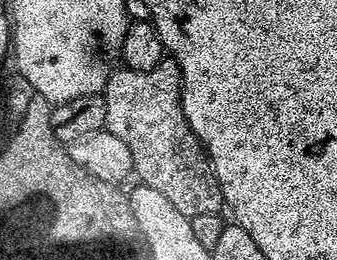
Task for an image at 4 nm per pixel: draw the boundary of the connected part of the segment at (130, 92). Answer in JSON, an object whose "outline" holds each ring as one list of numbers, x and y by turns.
{"outline":[[165,57,154,69,113,70,103,92,106,105,105,128,130,149,132,170,143,186,158,189,178,213,220,215,225,210,224,194,212,171,212,163,190,129,180,100,180,67]]}

